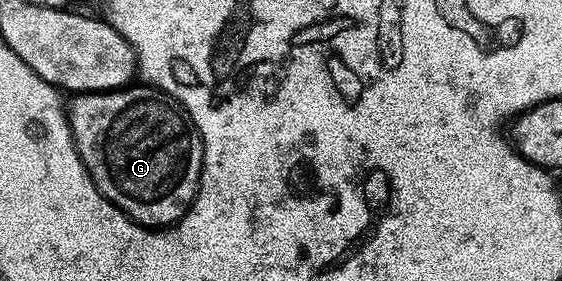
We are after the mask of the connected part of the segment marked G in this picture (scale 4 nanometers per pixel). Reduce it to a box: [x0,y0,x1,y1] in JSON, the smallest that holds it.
[66,86,204,230]

